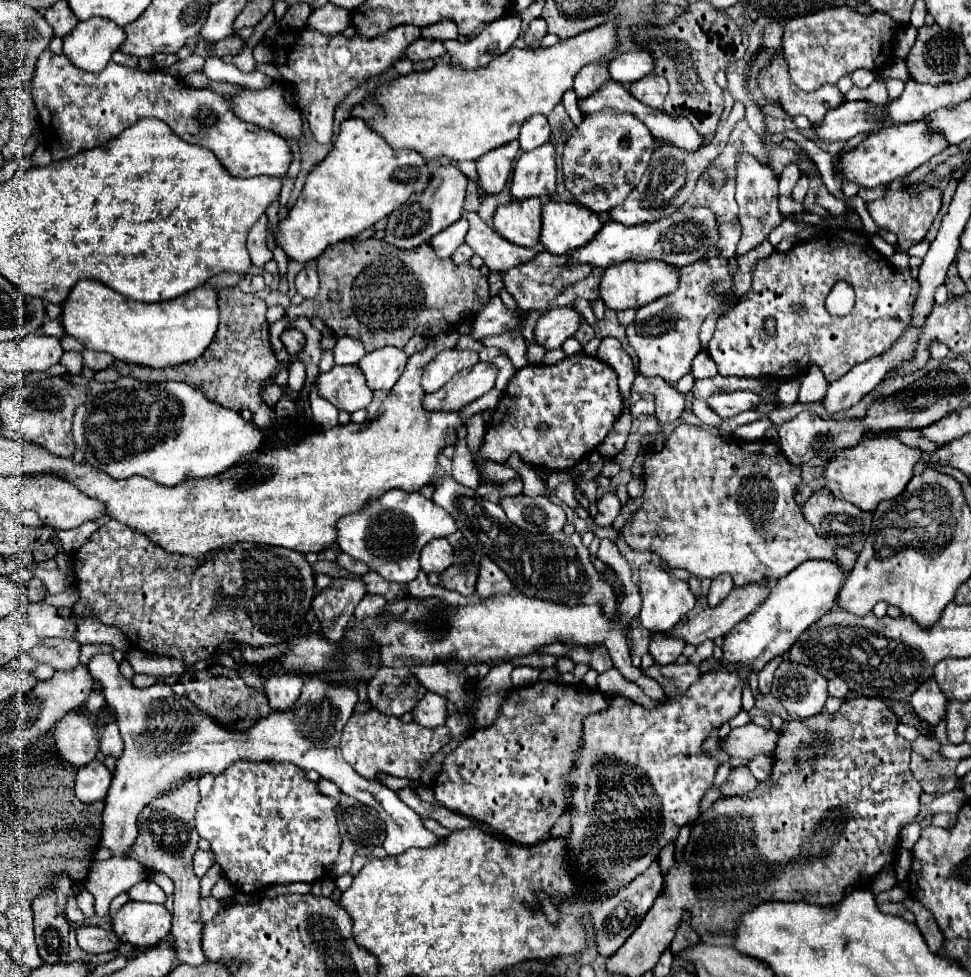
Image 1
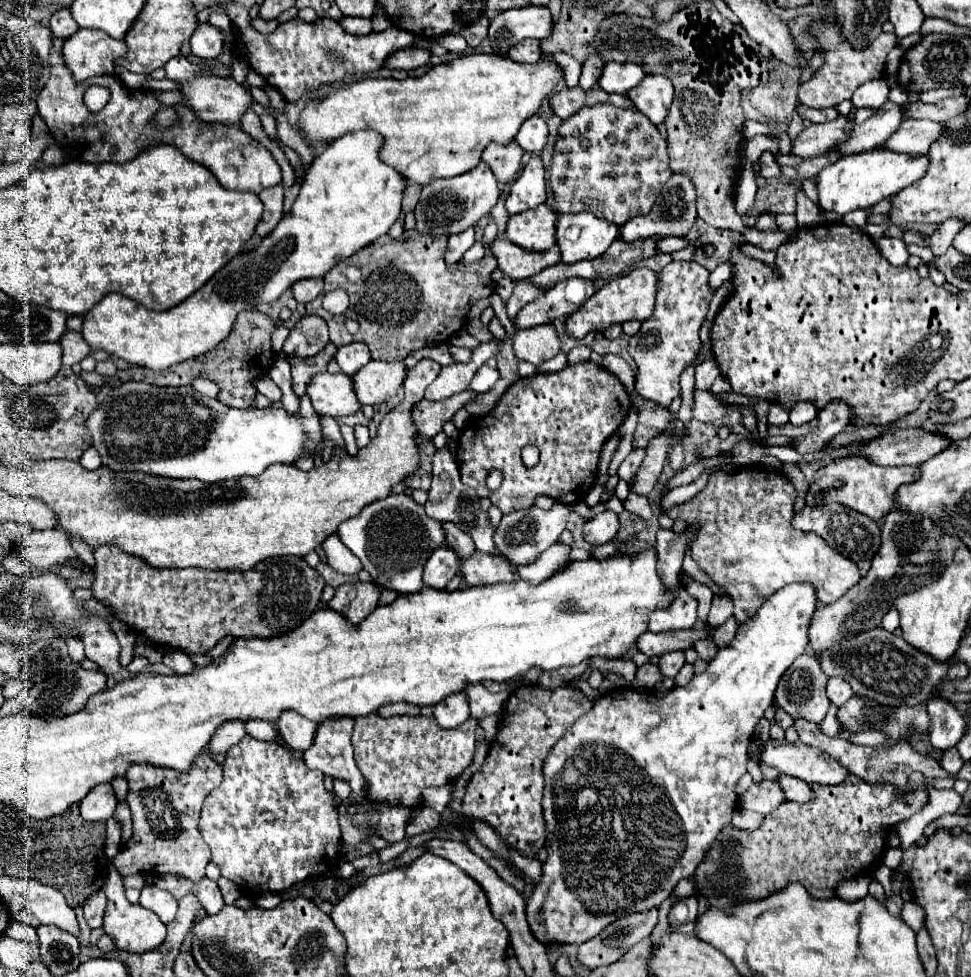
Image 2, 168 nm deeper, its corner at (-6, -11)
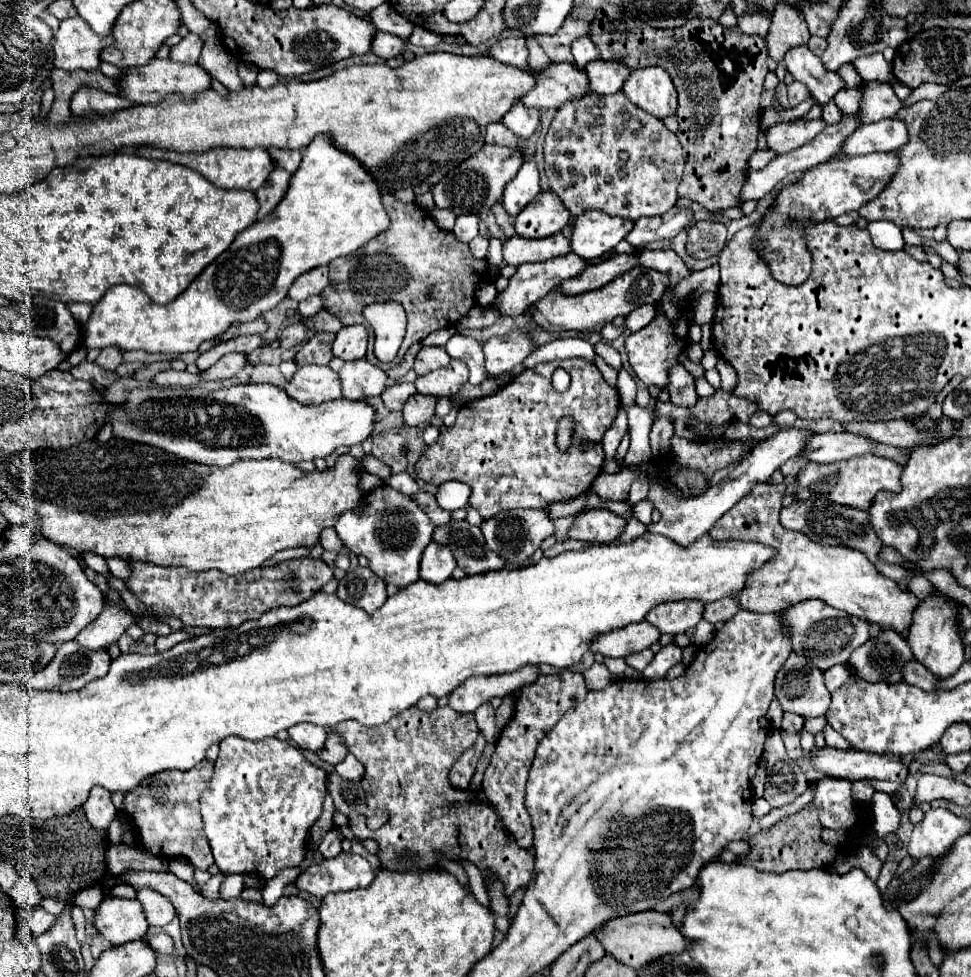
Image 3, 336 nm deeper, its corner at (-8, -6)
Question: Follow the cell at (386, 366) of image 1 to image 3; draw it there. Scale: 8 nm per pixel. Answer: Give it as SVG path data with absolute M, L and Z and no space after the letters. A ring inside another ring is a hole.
M366 359L346 363L338 371L340 383L342 383L342 397L344 399L366 399L366 397L376 397L384 391L388 375L370 365Z

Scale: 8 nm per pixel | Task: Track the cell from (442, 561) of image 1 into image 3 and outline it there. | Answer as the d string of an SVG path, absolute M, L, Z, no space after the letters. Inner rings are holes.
M432 541L422 553L420 579L428 583L444 583L452 575L454 567L456 567L456 561L454 561L454 555L448 551L448 547Z

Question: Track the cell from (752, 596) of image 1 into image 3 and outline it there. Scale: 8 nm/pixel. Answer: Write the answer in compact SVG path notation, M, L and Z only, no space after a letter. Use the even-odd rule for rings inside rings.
M648 621L632 623L628 627L608 631L598 635L590 643L592 653L600 653L604 657L626 657L630 653L642 651L660 639L660 631L652 627Z

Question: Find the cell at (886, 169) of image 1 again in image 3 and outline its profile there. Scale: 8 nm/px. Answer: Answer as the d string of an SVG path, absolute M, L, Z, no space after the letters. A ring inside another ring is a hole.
M868 153L848 159L834 157L808 169L798 181L784 185L774 203L764 213L754 237L756 253L770 267L772 277L786 285L800 285L804 279L808 279L812 269L812 255L804 243L804 231L790 229L790 219L796 219L800 225L806 221L822 223L836 219L842 213L856 211L864 203L878 197L878 193L888 185L896 167L898 159L894 153Z

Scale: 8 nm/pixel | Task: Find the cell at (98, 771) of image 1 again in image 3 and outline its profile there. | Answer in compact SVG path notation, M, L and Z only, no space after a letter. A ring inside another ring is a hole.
M94 787L90 791L88 801L84 803L84 811L86 811L86 819L94 829L108 829L110 823L116 819L118 811L110 799L110 791L104 791L102 787Z

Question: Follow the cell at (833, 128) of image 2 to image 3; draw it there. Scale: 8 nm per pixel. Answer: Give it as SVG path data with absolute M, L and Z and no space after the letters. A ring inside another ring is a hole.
M798 119L798 121L790 121L790 123L780 123L764 133L766 145L770 151L774 151L778 155L788 153L792 149L802 147L808 139L812 139L824 127L826 127L826 123L822 119L814 119L814 121Z

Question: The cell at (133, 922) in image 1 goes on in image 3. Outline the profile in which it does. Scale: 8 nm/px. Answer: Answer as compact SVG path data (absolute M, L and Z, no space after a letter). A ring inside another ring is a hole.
M108 893L96 909L94 925L98 933L112 945L124 945L128 941L142 939L150 927L144 919L138 899L120 899Z

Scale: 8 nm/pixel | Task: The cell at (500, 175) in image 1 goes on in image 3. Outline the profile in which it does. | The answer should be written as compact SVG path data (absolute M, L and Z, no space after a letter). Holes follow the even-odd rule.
M490 123L486 127L486 143L494 143L494 145L506 145L506 147L514 147L518 145L518 137L504 127L502 123Z

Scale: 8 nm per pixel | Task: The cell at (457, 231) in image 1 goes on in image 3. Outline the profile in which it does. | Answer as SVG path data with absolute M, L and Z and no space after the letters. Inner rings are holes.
M460 215L460 217L456 219L454 235L456 235L456 239L460 239L462 243L470 243L470 239L478 235L478 217L476 217L476 215Z

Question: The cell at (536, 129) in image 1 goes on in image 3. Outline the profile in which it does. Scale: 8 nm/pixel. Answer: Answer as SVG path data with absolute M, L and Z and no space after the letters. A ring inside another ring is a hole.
M518 103L518 105L514 105L514 107L502 117L502 123L504 123L508 129L512 129L518 137L528 139L528 137L536 131L536 127L540 125L540 113L538 113L536 109L520 107L520 103Z

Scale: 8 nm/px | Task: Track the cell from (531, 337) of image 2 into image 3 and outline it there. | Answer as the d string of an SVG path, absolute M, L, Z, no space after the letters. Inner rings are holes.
M510 331L508 335L486 339L482 351L486 377L498 377L522 363L522 359L534 351L534 343L526 331Z

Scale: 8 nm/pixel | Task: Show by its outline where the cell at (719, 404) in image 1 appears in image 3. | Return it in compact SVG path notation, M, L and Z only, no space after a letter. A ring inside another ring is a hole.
M680 363L670 367L666 391L670 393L670 401L680 407L692 407L698 401L698 395L694 389L694 377Z

